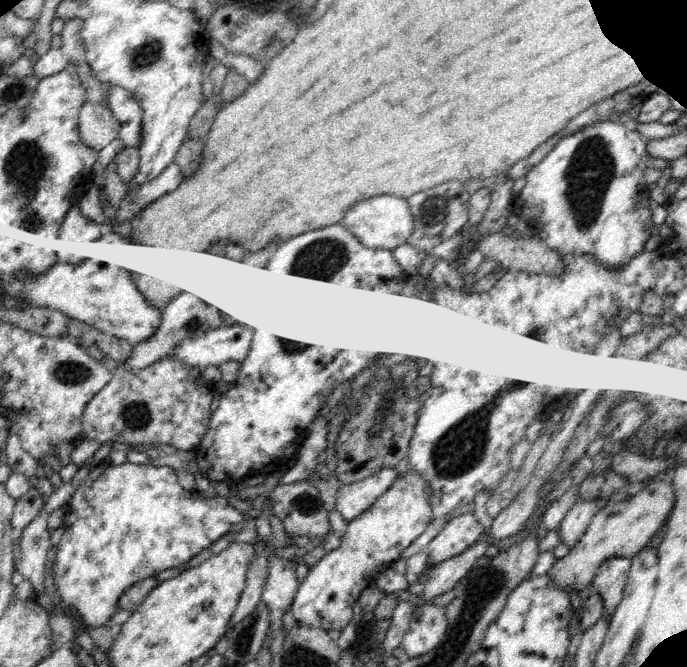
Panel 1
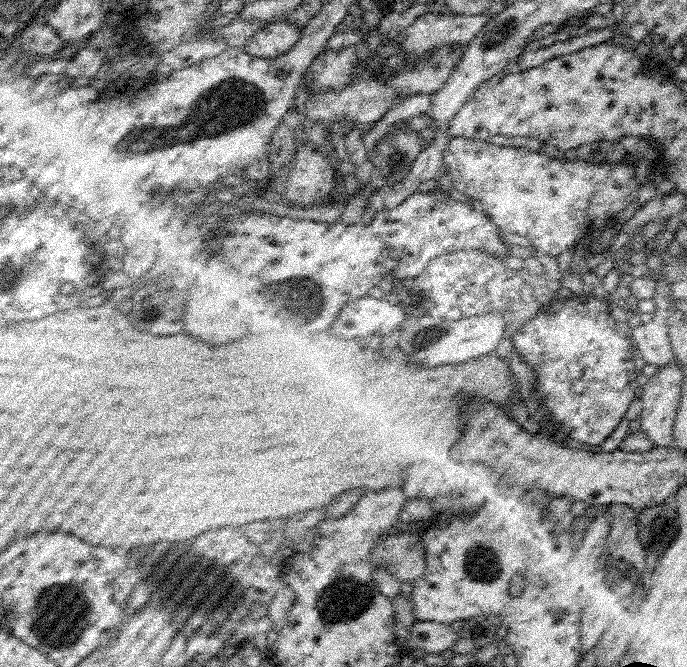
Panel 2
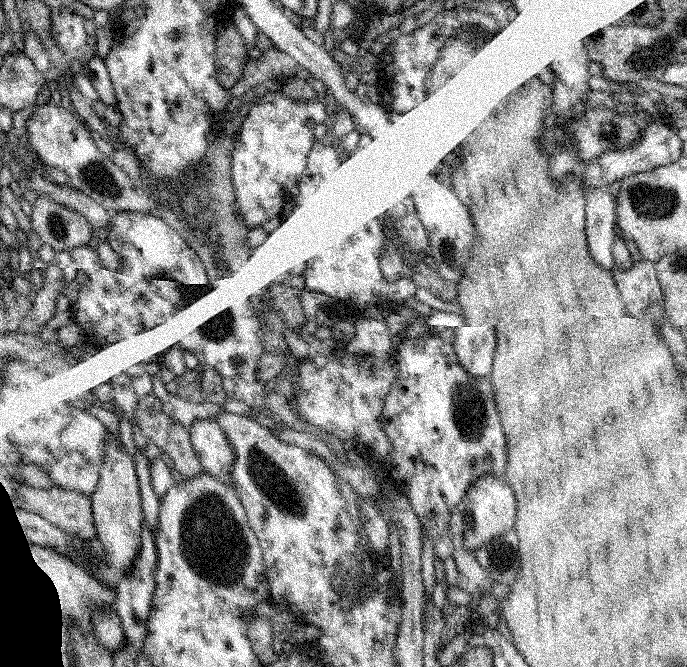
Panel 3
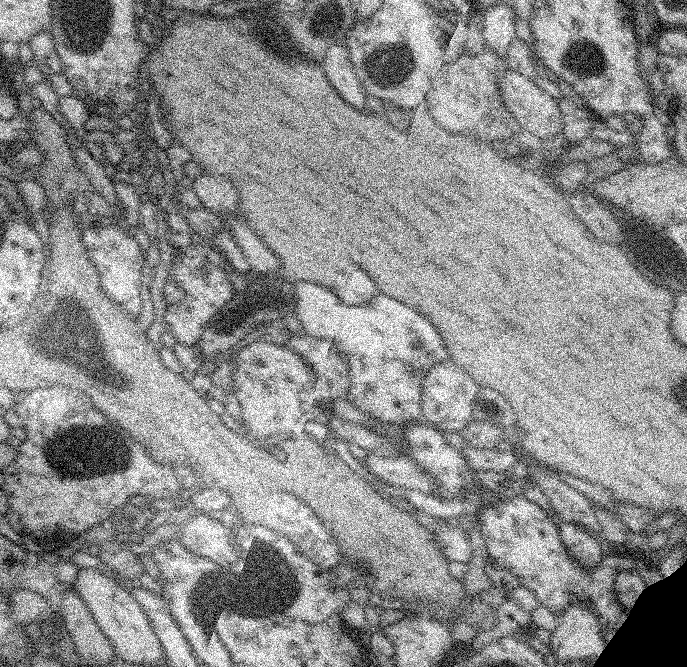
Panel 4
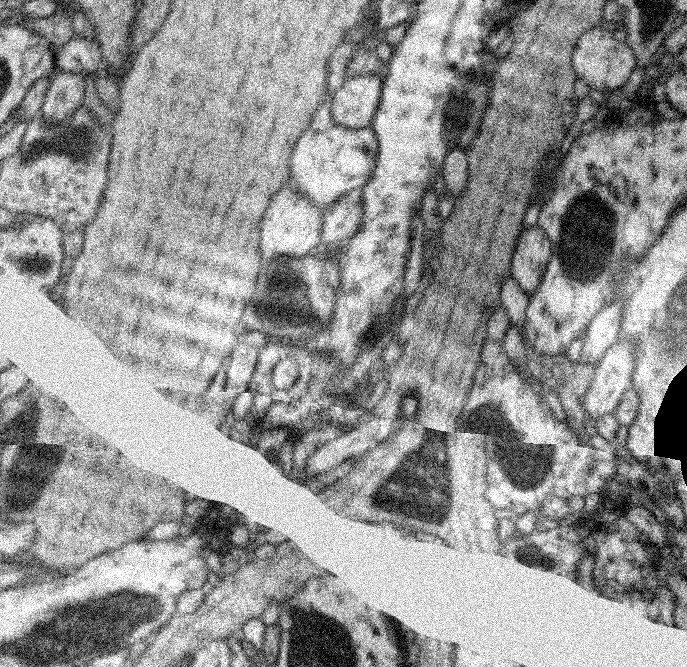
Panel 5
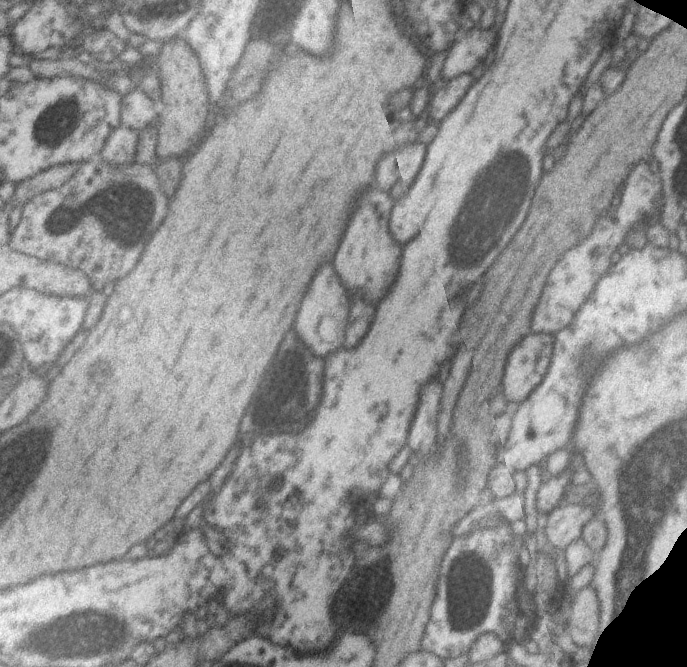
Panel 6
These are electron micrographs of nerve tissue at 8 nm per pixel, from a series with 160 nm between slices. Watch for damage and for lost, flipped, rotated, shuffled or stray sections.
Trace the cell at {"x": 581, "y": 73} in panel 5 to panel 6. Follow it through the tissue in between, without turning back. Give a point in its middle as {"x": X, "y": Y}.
{"x": 573, "y": 277}

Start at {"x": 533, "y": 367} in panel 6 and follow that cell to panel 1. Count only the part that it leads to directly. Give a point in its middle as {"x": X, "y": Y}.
{"x": 455, "y": 536}

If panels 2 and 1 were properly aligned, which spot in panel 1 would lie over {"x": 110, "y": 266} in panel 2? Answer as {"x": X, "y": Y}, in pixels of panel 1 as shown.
{"x": 510, "y": 213}

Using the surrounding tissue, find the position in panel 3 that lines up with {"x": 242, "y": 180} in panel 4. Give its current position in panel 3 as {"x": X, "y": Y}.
{"x": 462, "y": 213}

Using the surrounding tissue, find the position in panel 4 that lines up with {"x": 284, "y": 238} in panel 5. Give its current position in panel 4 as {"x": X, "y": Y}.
{"x": 330, "y": 319}

